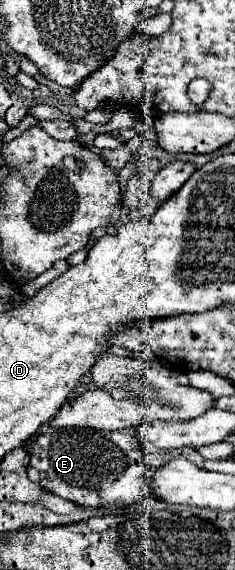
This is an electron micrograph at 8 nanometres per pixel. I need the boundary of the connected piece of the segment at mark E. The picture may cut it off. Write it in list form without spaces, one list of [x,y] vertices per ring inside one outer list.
[[[66,428],[66,430],[56,430],[52,434],[40,434],[36,436],[36,440],[28,442],[26,448],[30,450],[30,466],[34,466],[40,472],[40,486],[80,506],[88,506],[88,508],[122,506],[122,504],[140,502],[144,496],[148,496],[148,480],[152,472],[144,462],[144,452],[136,440],[134,428],[126,428],[120,432]]]

